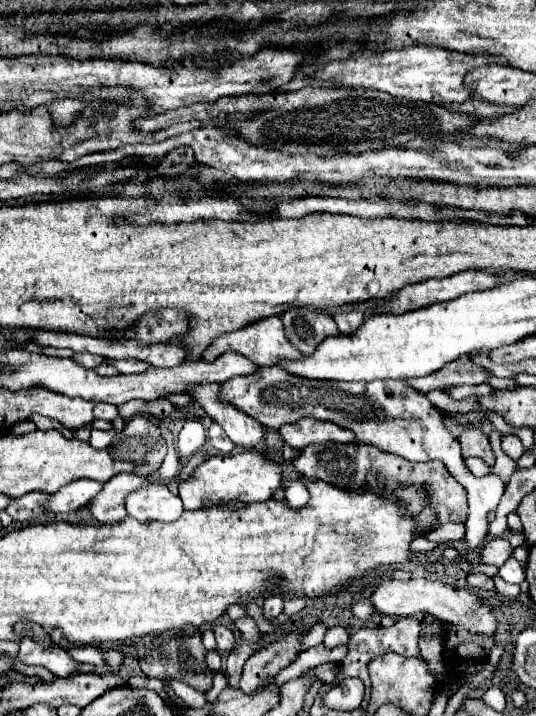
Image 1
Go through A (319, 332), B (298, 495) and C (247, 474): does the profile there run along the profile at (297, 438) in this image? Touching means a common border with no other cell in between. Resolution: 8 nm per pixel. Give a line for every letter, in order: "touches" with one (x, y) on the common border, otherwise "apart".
A: apart
B: apart
C: apart

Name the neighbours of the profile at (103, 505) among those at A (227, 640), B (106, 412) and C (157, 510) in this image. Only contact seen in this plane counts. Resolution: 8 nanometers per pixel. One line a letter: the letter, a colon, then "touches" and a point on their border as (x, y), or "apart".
A: apart
B: apart
C: touches (134, 491)

